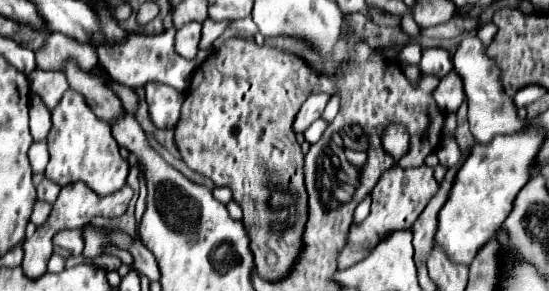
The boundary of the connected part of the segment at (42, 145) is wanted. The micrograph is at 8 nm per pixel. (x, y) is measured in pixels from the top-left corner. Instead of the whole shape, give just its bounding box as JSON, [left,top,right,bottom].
[28,141,48,173]

